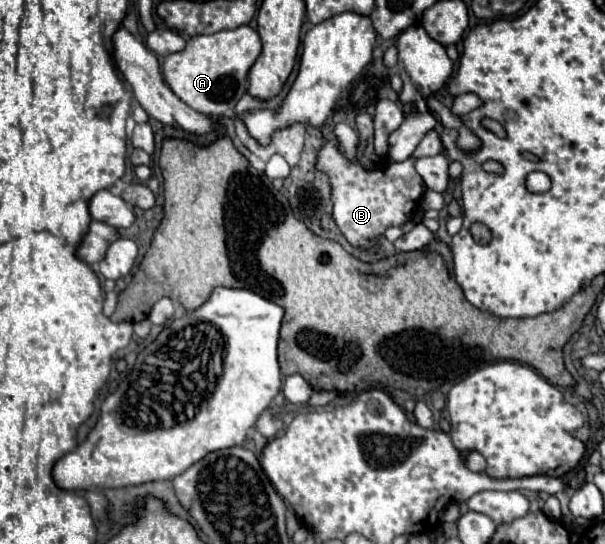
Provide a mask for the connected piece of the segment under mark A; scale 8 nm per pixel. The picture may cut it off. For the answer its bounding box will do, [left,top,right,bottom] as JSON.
[163,26,261,114]

